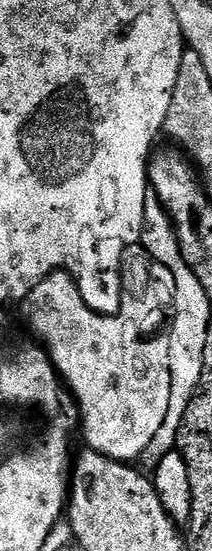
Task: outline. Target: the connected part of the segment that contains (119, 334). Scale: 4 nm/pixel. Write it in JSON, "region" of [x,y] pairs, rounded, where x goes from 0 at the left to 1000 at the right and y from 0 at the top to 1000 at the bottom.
{"region":[[[693,468],[665,470],[646,477],[646,485],[627,492],[627,499],[656,512],[684,514],[665,521],[670,535],[642,535],[637,530],[594,526],[580,535],[580,568],[561,572],[472,572],[434,564],[425,557],[392,546],[382,526],[363,523],[358,510],[335,505],[311,492],[255,492],[245,499],[226,499],[203,510],[184,510],[184,517],[165,517],[165,525],[108,544],[118,555],[118,579],[137,584],[137,593],[179,608],[170,613],[189,617],[217,637],[231,641],[236,652],[250,653],[255,666],[269,668],[274,681],[288,682],[311,704],[335,711],[373,748],[373,775],[392,784],[401,780],[401,797],[415,817],[462,819],[528,833],[566,833],[575,837],[646,837],[679,828],[693,808],[712,808],[712,800],[731,793],[731,786],[750,786],[750,771],[769,771],[769,757],[788,757],[788,735],[807,728],[807,648],[797,646],[797,612],[788,601],[788,574],[802,570],[816,555],[816,501],[792,494],[759,490],[755,477],[741,470]]]}

